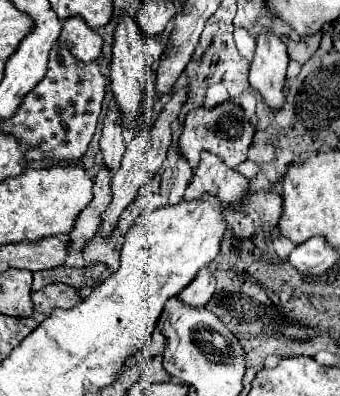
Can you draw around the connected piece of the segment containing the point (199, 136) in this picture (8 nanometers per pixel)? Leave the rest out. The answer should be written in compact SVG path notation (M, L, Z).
M225 102L211 110L193 108L187 114L183 124L183 132L179 138L179 154L189 162L193 170L199 166L199 154L203 150L219 156L229 168L235 168L247 160L247 150L253 142L253 134L255 134L255 128L247 122L243 108L237 106L235 102Z

